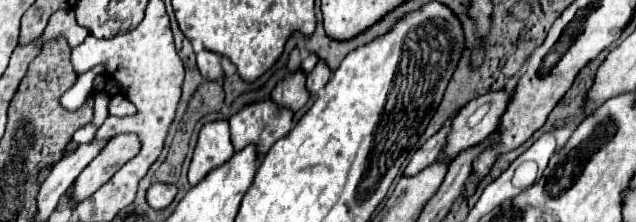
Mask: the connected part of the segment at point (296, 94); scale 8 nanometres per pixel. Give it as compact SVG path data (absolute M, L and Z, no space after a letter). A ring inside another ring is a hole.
M298 68L292 74L286 74L284 80L276 84L272 90L272 100L282 106L290 106L294 112L298 112L310 98L310 92L306 90L306 72Z

